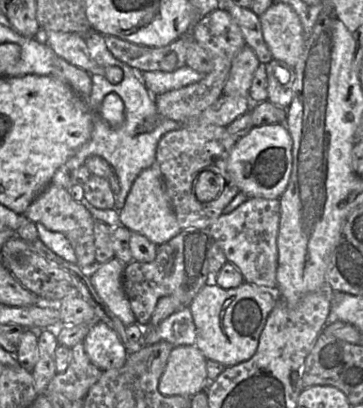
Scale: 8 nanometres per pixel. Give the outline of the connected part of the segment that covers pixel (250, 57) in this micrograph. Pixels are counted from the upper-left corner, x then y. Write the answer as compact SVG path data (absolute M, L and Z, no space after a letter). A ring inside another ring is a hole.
M246 44L232 61L229 77L222 95L247 97L259 65L260 61L255 52Z

